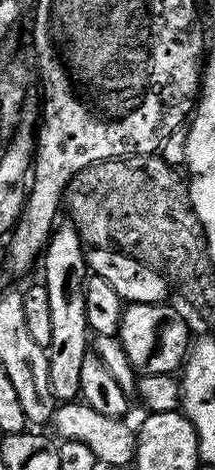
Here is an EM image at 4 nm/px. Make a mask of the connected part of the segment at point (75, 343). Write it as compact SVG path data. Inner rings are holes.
M70 224L56 225L53 233L48 237L45 247L45 253L41 258L41 266L43 262L43 278L41 278L42 285L47 287L48 300L49 300L49 317L50 327L52 328L52 339L49 340L49 344L45 347L47 351L47 359L49 360L49 384L51 385L51 391L55 397L56 403L66 403L80 397L79 385L81 384L81 364L84 363L85 356L89 351L89 338L87 342L87 334L89 335L89 327L87 325L87 317L85 316L85 294L83 287L85 285L85 279L88 277L89 271L87 269L87 259L85 257L85 243L79 239L79 233L76 232L75 227Z

